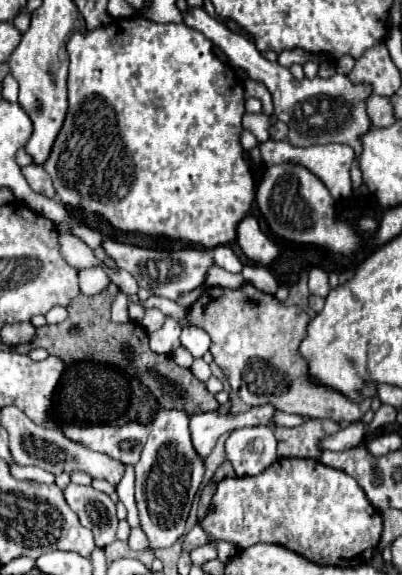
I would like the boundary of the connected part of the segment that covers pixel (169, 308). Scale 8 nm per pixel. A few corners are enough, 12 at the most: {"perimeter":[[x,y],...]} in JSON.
{"perimeter":[[147,299],[145,307],[157,307],[179,319],[187,311],[169,299]]}

